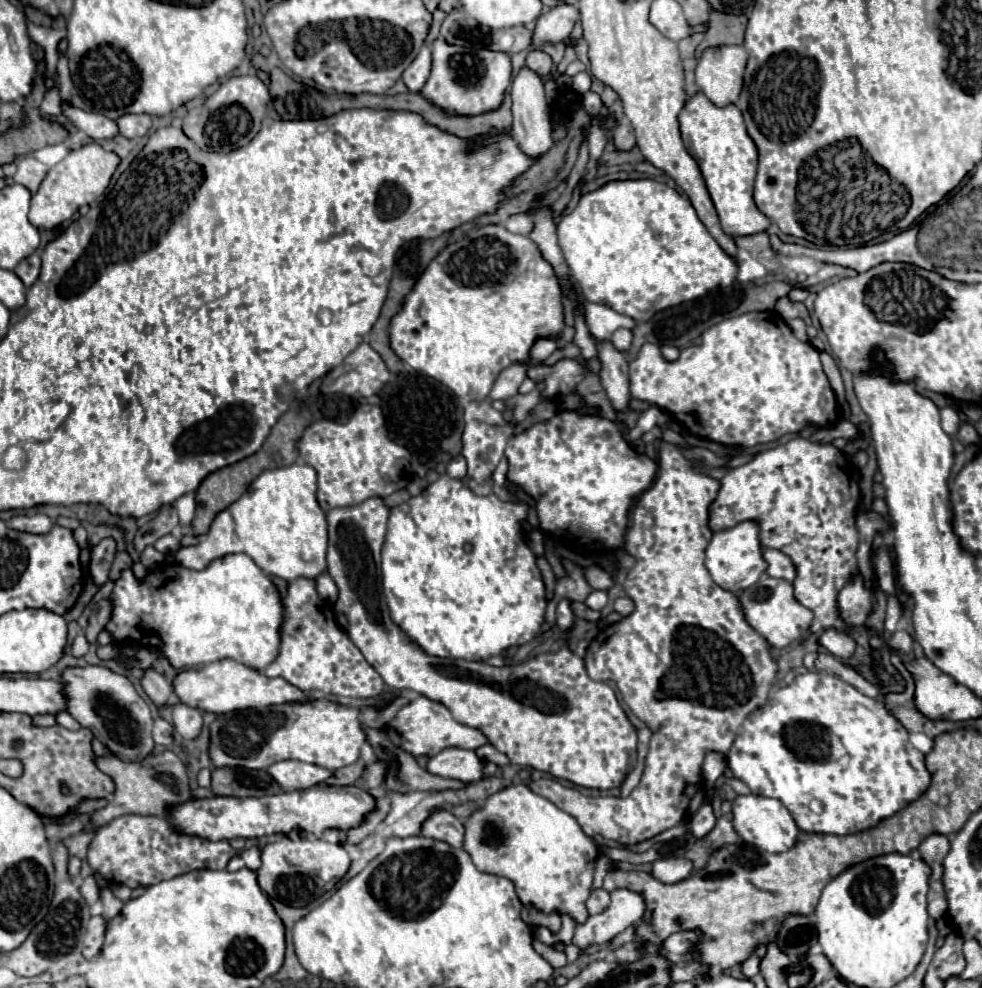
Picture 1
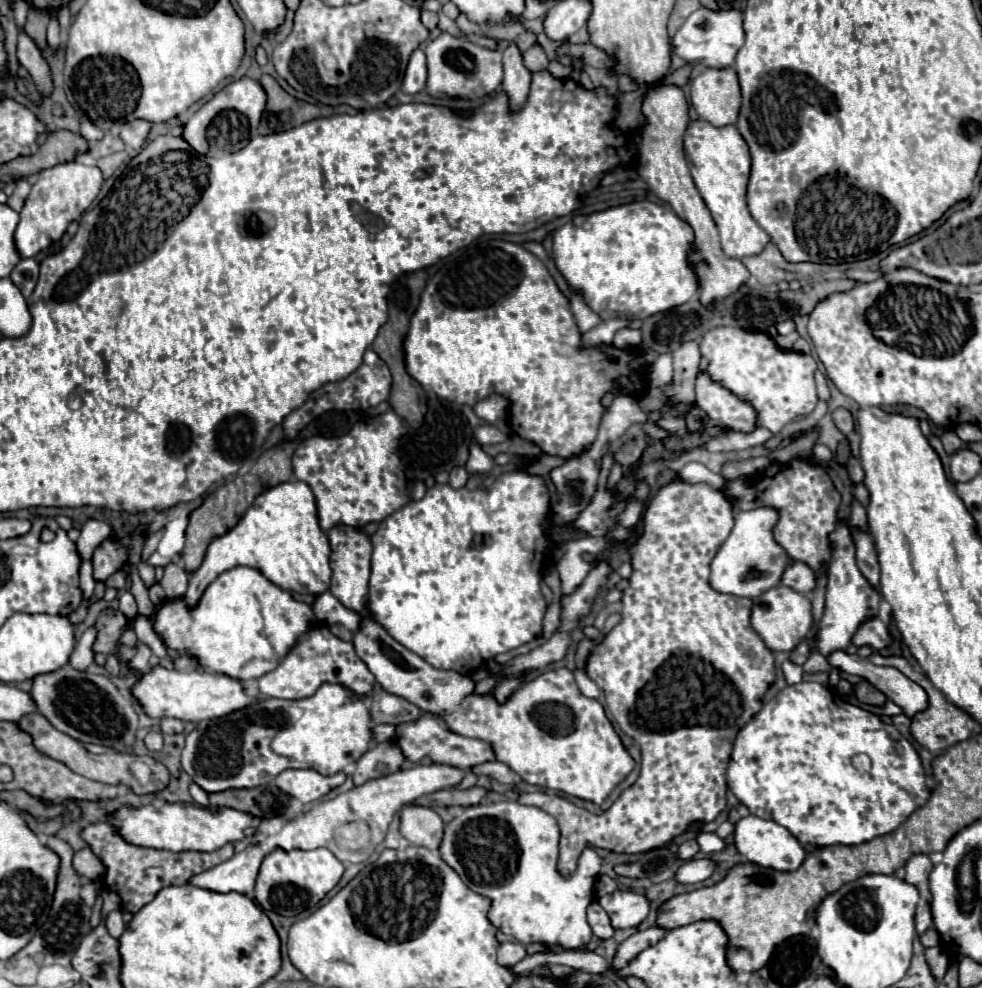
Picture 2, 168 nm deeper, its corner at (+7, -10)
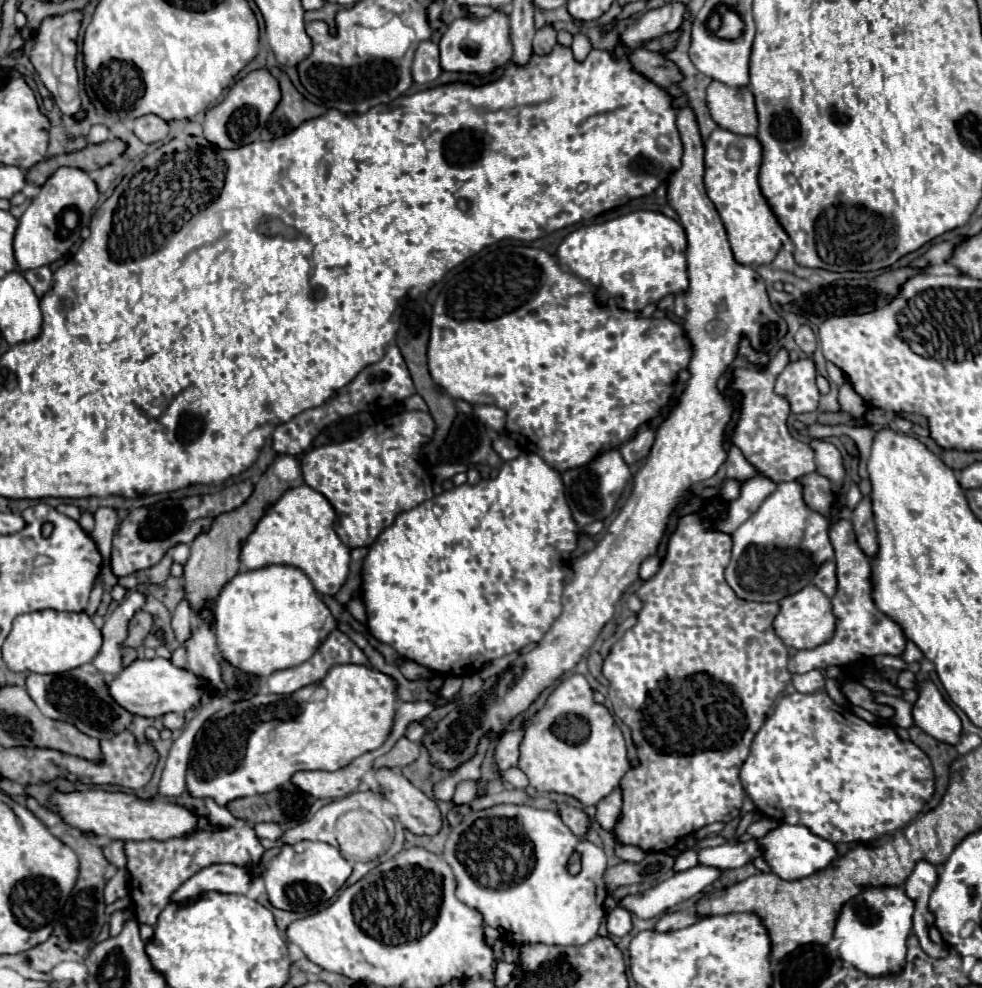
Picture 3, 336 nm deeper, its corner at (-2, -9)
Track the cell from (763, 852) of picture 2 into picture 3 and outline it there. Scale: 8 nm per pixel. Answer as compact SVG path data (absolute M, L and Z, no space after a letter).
M778 824L776 828L768 830L764 836L756 838L756 844L762 852L762 858L770 866L770 870L784 880L806 878L806 876L826 868L838 856L832 842L822 840L820 836L814 836L804 826L792 826L792 824Z

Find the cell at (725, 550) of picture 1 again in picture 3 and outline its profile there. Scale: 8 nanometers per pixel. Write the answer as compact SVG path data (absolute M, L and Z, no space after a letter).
M798 480L780 482L780 484L776 486L776 490L760 504L760 508L758 508L742 526L738 526L738 528L732 532L732 542L734 542L734 546L732 546L732 560L730 560L730 564L728 564L726 572L724 572L726 582L730 584L730 588L732 588L740 598L744 598L744 600L754 600L754 602L778 602L778 600L782 600L782 596L788 596L788 594L794 594L794 592L802 590L804 586L810 584L814 572L816 572L826 560L832 560L832 558L834 558L834 550L832 550L830 538L828 538L828 518L824 518L822 514L812 512L810 508L806 508L806 504L804 504L804 500L802 500L802 484L800 484Z

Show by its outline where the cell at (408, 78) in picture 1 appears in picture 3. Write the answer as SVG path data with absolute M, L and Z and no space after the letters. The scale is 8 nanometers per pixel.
M422 42L414 54L412 64L412 78L416 84L428 84L434 82L440 76L440 58L438 58L438 46L434 42Z

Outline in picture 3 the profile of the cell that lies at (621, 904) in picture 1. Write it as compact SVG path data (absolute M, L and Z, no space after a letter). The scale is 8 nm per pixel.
M694 866L684 872L676 872L672 878L660 882L658 886L638 892L638 894L626 894L618 898L618 906L628 910L630 914L648 920L658 918L666 910L674 908L682 900L688 900L702 892L708 884L712 884L720 876L718 868L706 868L706 866Z

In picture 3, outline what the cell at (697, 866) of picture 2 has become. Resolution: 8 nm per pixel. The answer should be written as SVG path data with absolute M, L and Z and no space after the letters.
M754 840L750 842L730 842L716 848L702 848L698 852L698 862L702 866L712 866L718 870L732 870L744 866L754 856L760 856Z

